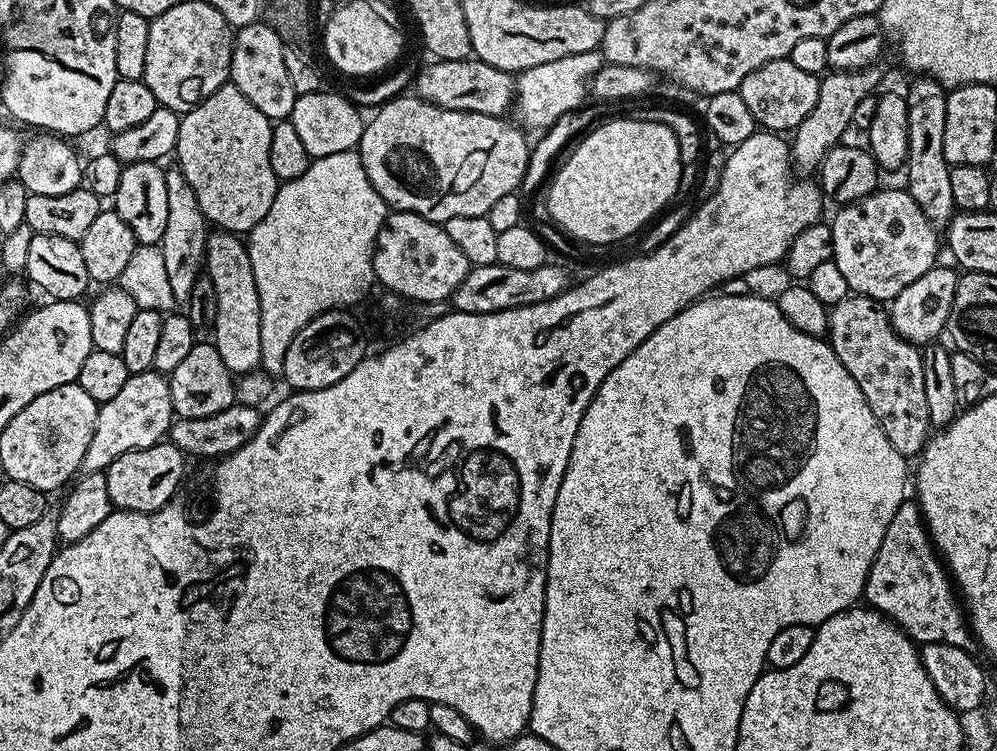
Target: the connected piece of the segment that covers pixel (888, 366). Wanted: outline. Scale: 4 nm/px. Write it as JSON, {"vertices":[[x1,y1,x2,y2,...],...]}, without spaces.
{"vertices":[[855,294,831,305,826,339,838,362,846,366,846,374,858,382,858,390,862,390,866,406,870,406,874,418,878,418,882,434,890,438,890,446,906,458,919,457,933,427,926,406,921,349,896,332,889,309,881,301]]}

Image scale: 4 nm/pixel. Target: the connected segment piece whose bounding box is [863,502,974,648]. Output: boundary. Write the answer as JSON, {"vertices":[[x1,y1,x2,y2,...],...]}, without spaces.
{"vertices":[[905,502,898,506,898,514,894,514,894,522,890,522,890,527,886,529,886,538,882,538,882,546,878,546,878,554,872,563,868,581,864,583,863,599,871,607,883,612,889,620,895,620,917,645,953,644,963,648,971,645,974,636,966,619,965,609,963,612,956,601,955,591,957,589,954,587,953,577,934,547,934,540,926,527,919,503]]}

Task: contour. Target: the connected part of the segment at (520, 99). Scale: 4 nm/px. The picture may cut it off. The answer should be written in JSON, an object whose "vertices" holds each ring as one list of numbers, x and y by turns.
{"vertices":[[599,51,583,52,566,58,554,58,554,62,546,62,542,66,534,66,519,73,514,80,514,113,516,112,517,116,515,119,525,129,548,129,558,118,562,118,567,112,575,112,585,103,590,92,592,74,597,72,601,65,602,56]]}

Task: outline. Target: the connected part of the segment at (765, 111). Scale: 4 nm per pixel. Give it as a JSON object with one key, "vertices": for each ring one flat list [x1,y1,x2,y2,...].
{"vertices":[[790,58,766,62,766,66,758,66,754,74,746,74,738,89,742,102,746,102,750,114,754,114,757,125,761,129,777,134,791,133,814,110,814,102,818,102,820,76,806,74]]}

